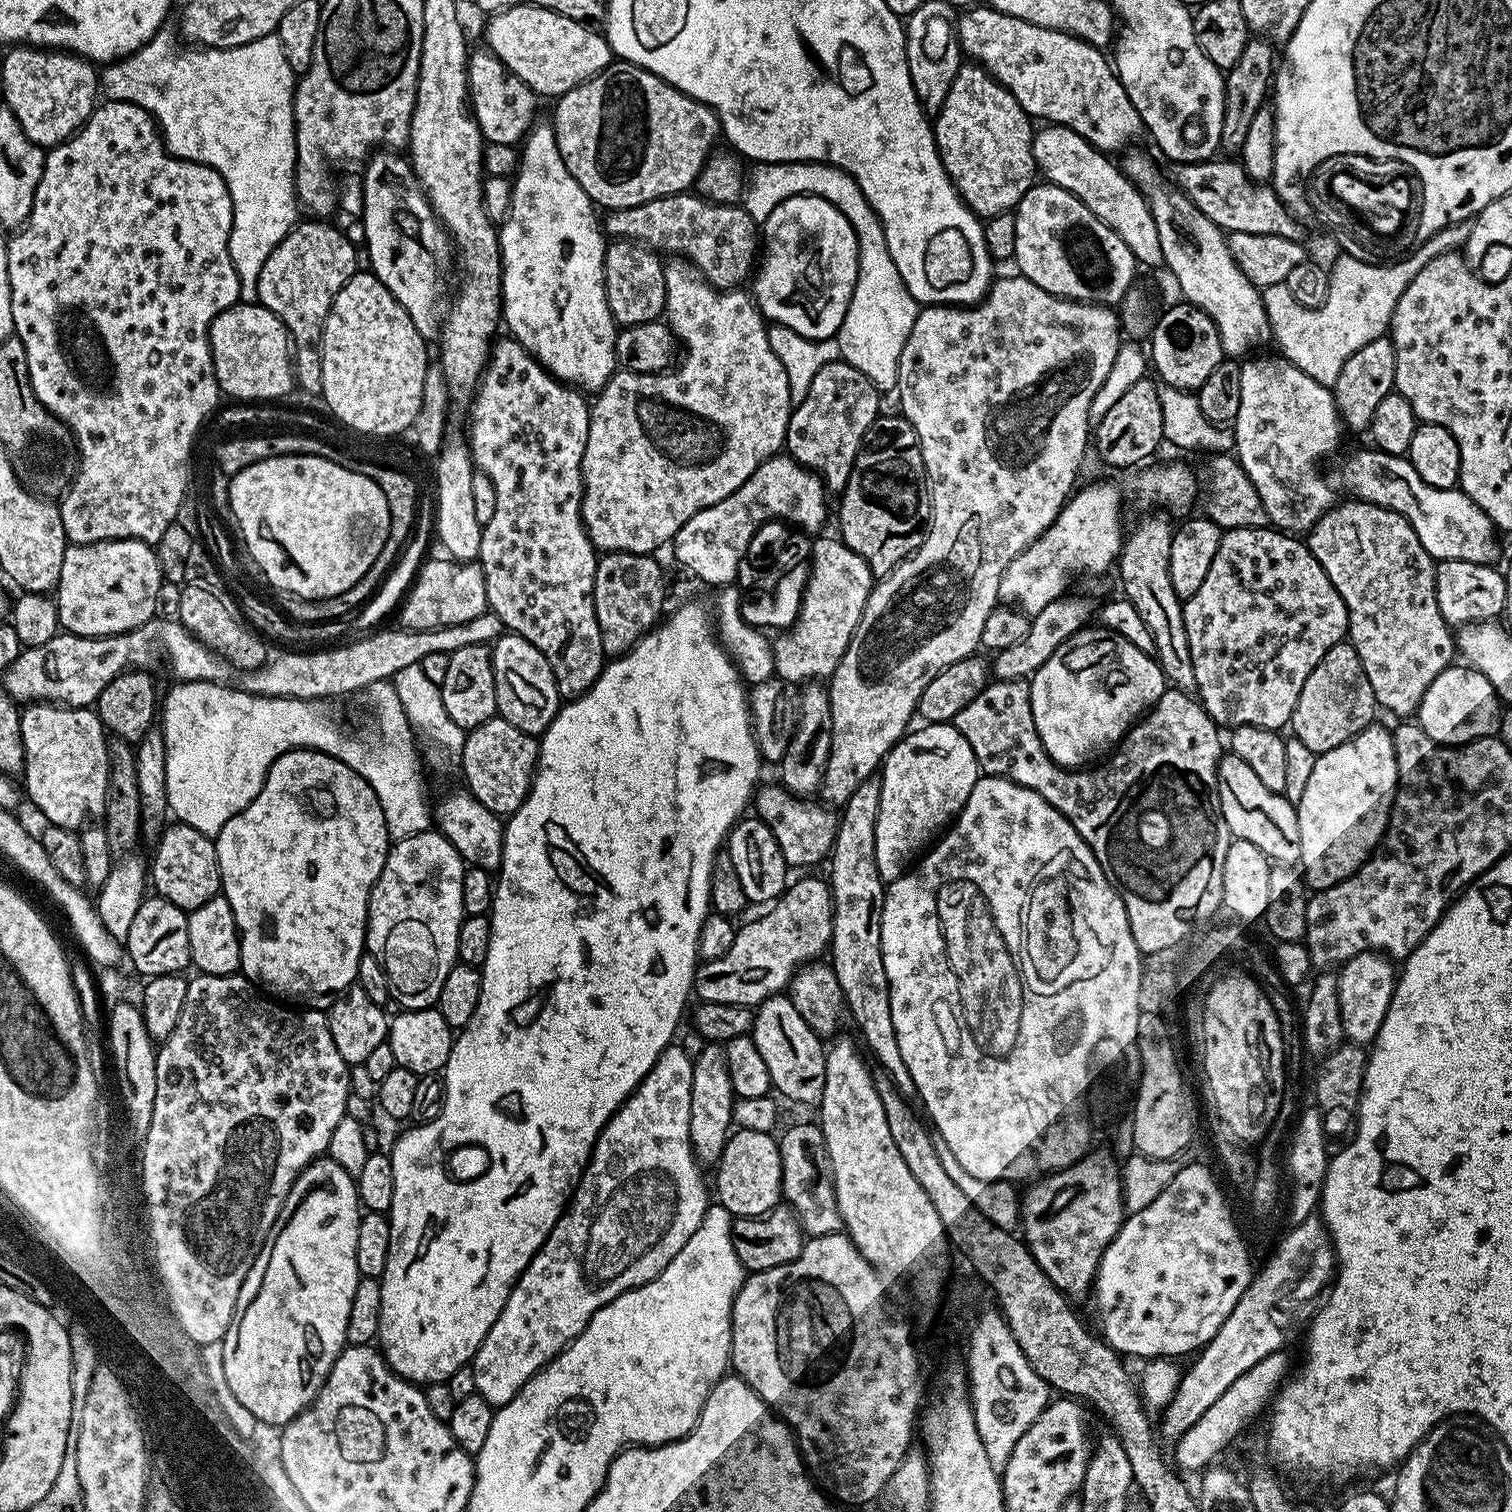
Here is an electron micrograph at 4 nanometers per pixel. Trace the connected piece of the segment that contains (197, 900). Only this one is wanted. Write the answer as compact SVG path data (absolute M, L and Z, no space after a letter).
M172 822L160 833L155 848L152 860L150 856L150 884L155 895L174 902L174 906L189 913L198 910L198 906L206 906L206 902L221 891L220 867L213 837L204 836L194 830L194 826Z

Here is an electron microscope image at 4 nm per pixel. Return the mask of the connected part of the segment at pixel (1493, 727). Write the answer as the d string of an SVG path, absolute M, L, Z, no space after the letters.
M1471 666L1456 667L1442 670L1442 674L1426 686L1426 694L1422 694L1420 709L1415 715L1424 733L1441 746L1468 744L1483 736L1496 736L1500 726L1502 701L1496 695L1494 686Z

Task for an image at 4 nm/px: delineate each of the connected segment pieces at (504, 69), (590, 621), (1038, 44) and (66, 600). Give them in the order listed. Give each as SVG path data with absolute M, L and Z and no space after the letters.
M481 50L469 55L468 94L472 115L487 143L519 145L537 123L537 93L525 86L493 52Z
M497 339L492 354L488 357L488 366L484 369L484 374L481 376L479 385L470 401L472 413L468 416L468 432L466 431L473 465L488 475L490 482L494 482L494 494L498 494L498 506L494 506L494 518L490 518L490 522L483 525L480 534L478 563L486 578L488 607L500 619L500 623L505 629L526 638L526 642L530 642L538 650L542 650L546 662L550 662L550 670L554 670L554 682L565 701L576 700L582 694L586 694L586 690L590 690L590 686L594 686L598 674L602 674L606 663L606 657L602 650L602 634L598 630L598 618L594 614L594 574L596 573L598 552L592 547L588 532L584 528L584 519L580 513L584 497L582 458L586 450L588 427L590 426L590 404L584 399L586 396L581 389L571 384L565 384L564 381L551 376L517 340Z
M973 6L967 9L956 22L956 34L960 38L960 46L965 57L971 58L980 67L985 68L992 77L1002 85L1022 106L1028 117L1052 126L1063 126L1074 130L1086 142L1093 144L1099 152L1105 154L1123 153L1146 129L1138 110L1130 102L1120 79L1116 77L1116 69L1101 49L1087 41L1058 29L1046 29L1036 26L1022 18L1011 17L987 6Z
M141 540L74 544L64 551L62 574L54 589L63 631L76 636L117 636L155 617L164 579L155 549Z

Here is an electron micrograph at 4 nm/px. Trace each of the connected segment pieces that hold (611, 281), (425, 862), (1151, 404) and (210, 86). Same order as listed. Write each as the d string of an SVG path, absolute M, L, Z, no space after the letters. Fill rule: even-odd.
M613 239L604 249L604 289L610 314L617 325L641 324L661 319L665 315L665 261L653 249L635 240Z
M429 830L422 834L414 834L414 838L395 841L389 847L388 857L382 866L382 874L378 874L376 884L368 899L368 930L366 933L366 948L371 956L378 958L378 962L388 975L388 990L393 1001L400 1003L399 1007L404 1010L413 1008L431 1008L439 1001L442 982L446 982L446 974L457 964L456 951L458 950L458 930L464 921L464 907L462 906L462 878L466 861L458 854L456 847L450 843L438 830Z
M1145 378L1134 382L1118 403L1106 413L1106 418L1094 426L1094 452L1100 455L1104 464L1112 468L1132 468L1156 452L1164 440L1162 430L1162 402L1157 381ZM1156 383L1156 384L1155 384Z
M161 30L134 54L107 65L102 72L102 92L108 100L128 100L150 113L156 119L165 149L179 160L205 164L222 174L232 199L230 262L234 262L238 274L240 300L254 304L258 274L266 258L298 223L296 123L292 113L292 94L298 76L290 62L286 62L282 42L275 34L237 48L197 47L188 50L192 52L183 52L173 36L168 30Z

